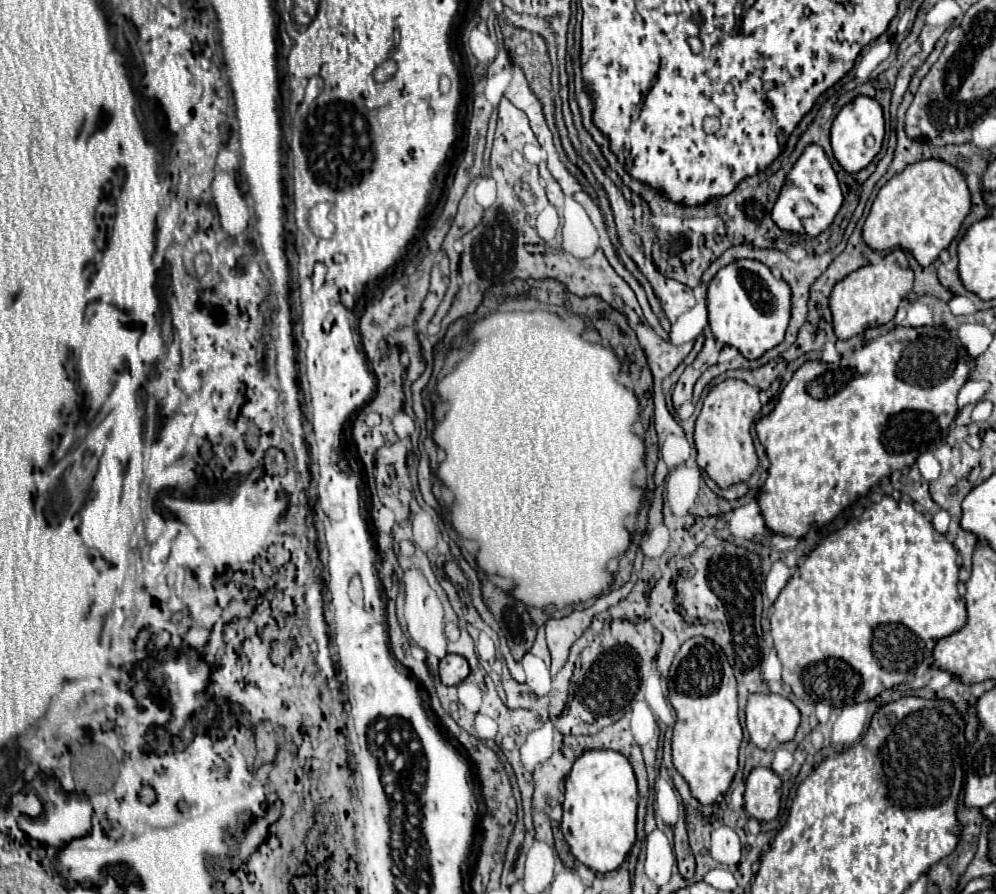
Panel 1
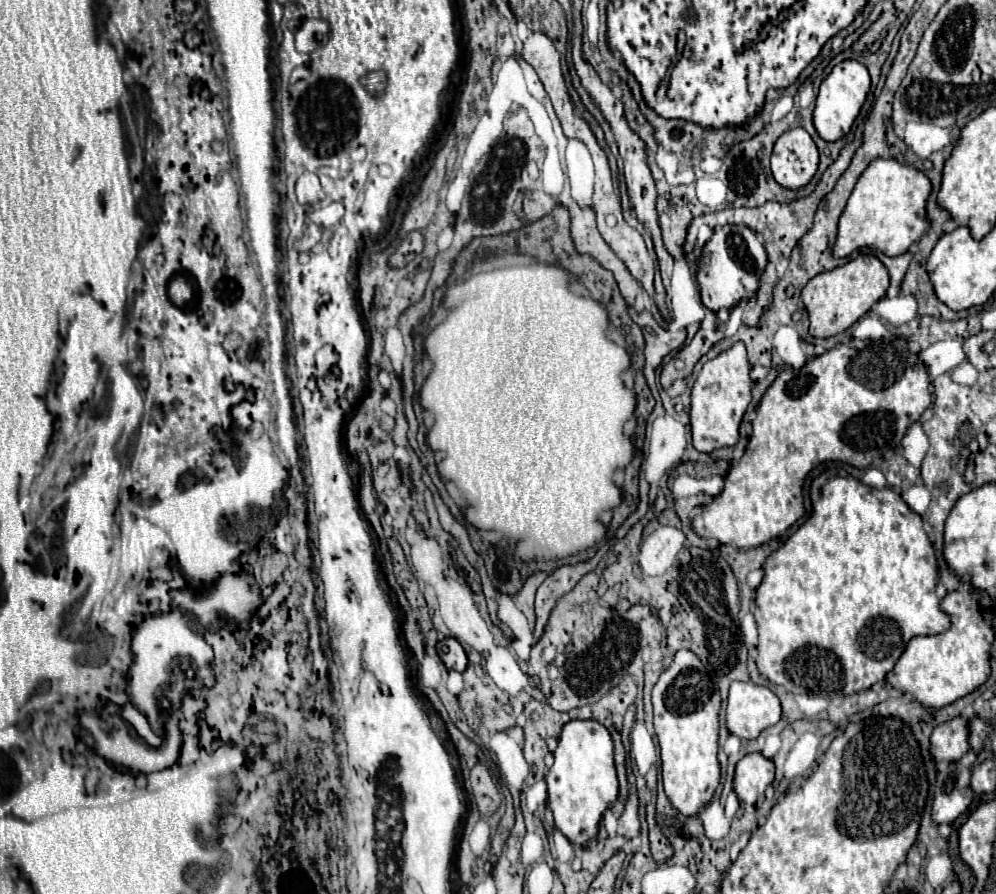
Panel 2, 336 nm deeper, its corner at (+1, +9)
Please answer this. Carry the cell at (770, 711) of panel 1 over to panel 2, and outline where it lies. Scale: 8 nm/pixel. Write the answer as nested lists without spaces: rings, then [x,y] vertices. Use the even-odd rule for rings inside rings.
[[[732,682],[726,708],[726,726],[740,738],[756,738],[764,728],[774,726],[782,716],[778,696],[754,682]]]

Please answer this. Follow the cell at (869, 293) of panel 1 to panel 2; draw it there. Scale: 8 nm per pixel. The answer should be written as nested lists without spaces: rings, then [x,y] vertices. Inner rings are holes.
[[[858,254],[844,266],[814,276],[802,290],[802,302],[810,316],[810,334],[814,338],[830,338],[848,330],[886,294],[890,286],[886,266],[872,254]]]

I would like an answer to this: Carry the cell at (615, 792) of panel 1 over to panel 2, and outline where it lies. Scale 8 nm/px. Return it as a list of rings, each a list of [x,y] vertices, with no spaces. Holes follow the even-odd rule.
[[[580,720],[580,722],[568,722],[558,738],[558,748],[554,750],[554,764],[546,774],[546,784],[548,784],[548,808],[554,814],[554,824],[556,828],[574,844],[584,846],[590,840],[598,836],[602,816],[608,808],[614,806],[618,800],[618,776],[616,776],[616,766],[614,766],[614,742],[608,730],[600,726],[600,722],[592,720]]]

